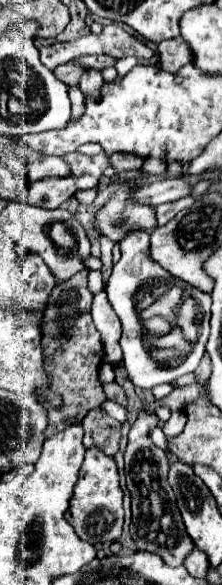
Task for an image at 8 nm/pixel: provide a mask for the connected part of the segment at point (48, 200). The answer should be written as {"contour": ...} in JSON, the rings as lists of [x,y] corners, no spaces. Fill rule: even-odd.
{"contour":[[[44,178],[32,182],[24,194],[24,202],[40,208],[60,208],[62,202],[70,200],[76,194],[76,178]]]}

